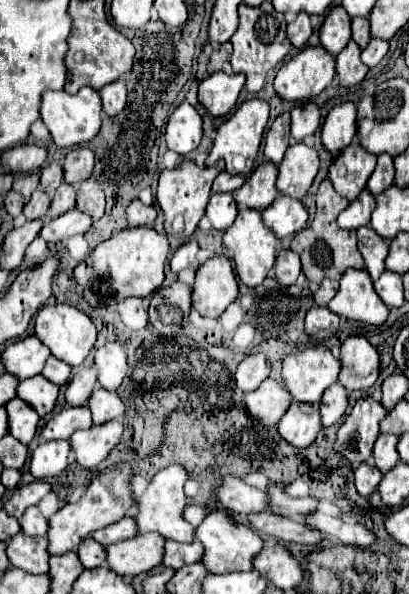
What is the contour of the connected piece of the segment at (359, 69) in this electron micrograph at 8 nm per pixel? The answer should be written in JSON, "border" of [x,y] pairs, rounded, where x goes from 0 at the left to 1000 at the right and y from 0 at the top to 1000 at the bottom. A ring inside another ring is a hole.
{"border":[[[863,66],[848,72],[848,79],[819,99],[824,99],[824,126],[829,126],[839,146],[888,136],[888,130],[902,120],[902,113],[892,113],[892,106],[883,103],[883,82]]]}

